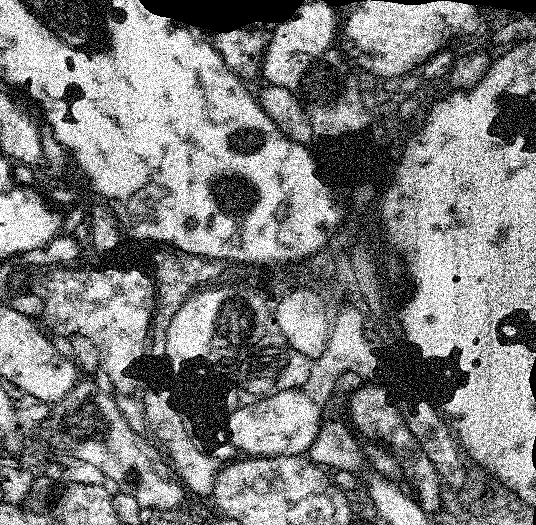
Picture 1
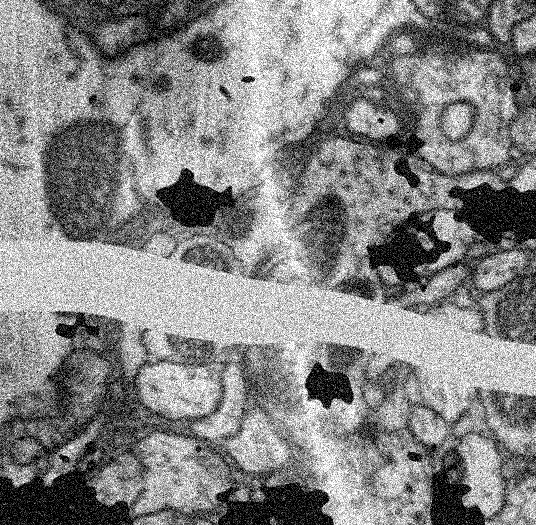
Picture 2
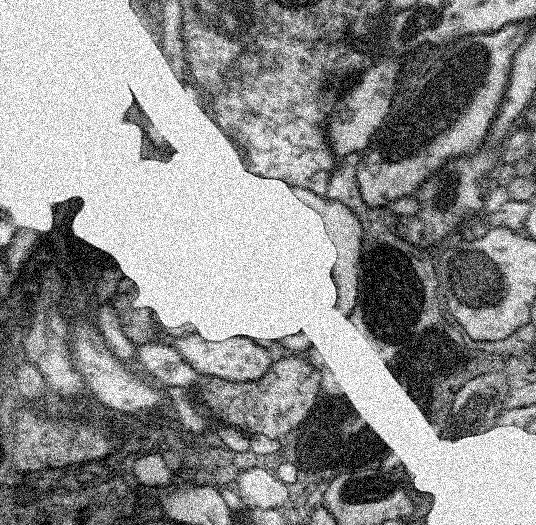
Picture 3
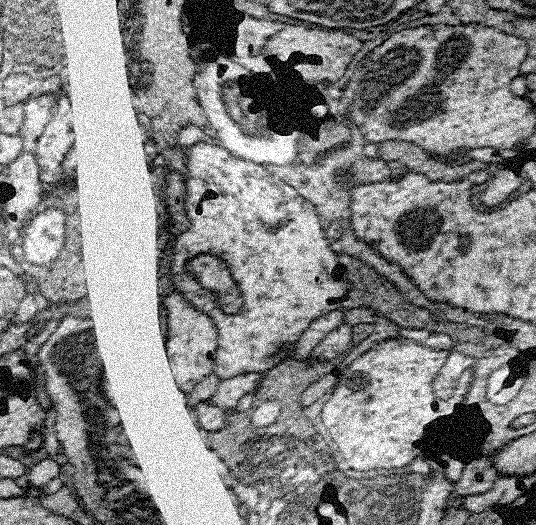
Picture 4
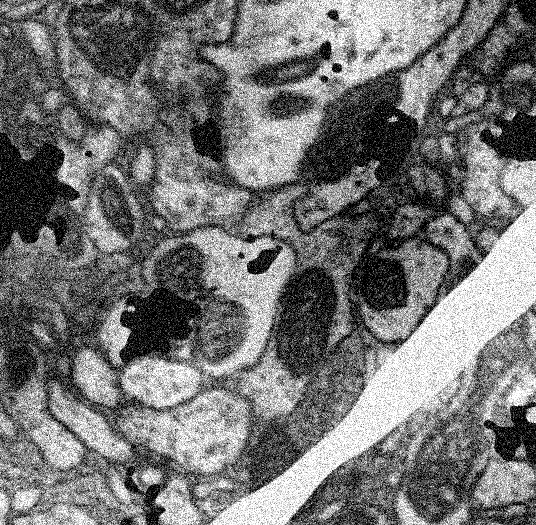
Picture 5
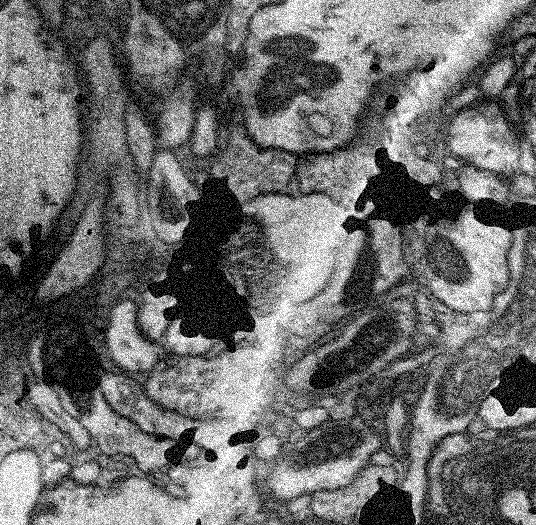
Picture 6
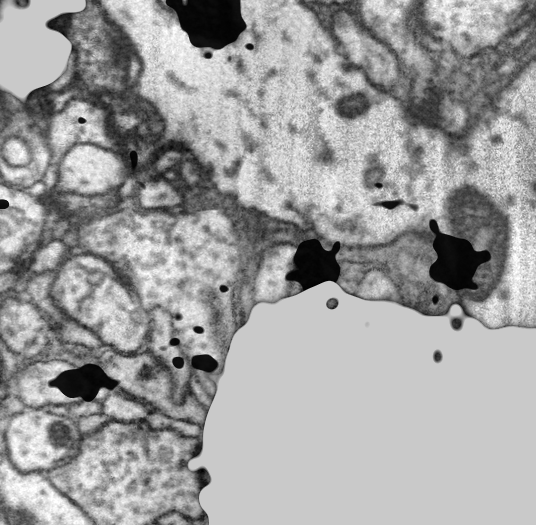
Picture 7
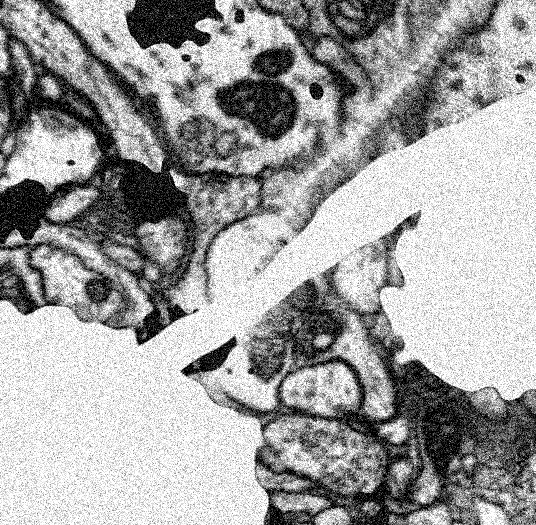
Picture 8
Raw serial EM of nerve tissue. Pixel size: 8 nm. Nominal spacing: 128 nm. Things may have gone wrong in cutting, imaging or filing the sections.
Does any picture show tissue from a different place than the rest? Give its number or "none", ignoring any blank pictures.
4

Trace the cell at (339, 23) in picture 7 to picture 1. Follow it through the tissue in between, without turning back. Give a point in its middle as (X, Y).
(277, 103)

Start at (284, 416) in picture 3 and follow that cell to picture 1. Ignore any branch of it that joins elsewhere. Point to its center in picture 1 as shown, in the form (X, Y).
(288, 499)

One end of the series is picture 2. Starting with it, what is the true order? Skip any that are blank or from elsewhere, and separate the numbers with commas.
2, 7, 1, 8, 6, 5, 3

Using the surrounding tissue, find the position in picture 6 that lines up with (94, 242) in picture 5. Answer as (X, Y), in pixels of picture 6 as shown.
(143, 223)

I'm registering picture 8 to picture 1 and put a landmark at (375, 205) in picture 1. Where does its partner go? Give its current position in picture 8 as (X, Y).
(397, 126)

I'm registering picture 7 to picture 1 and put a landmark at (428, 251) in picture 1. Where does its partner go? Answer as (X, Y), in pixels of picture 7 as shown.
(510, 227)

